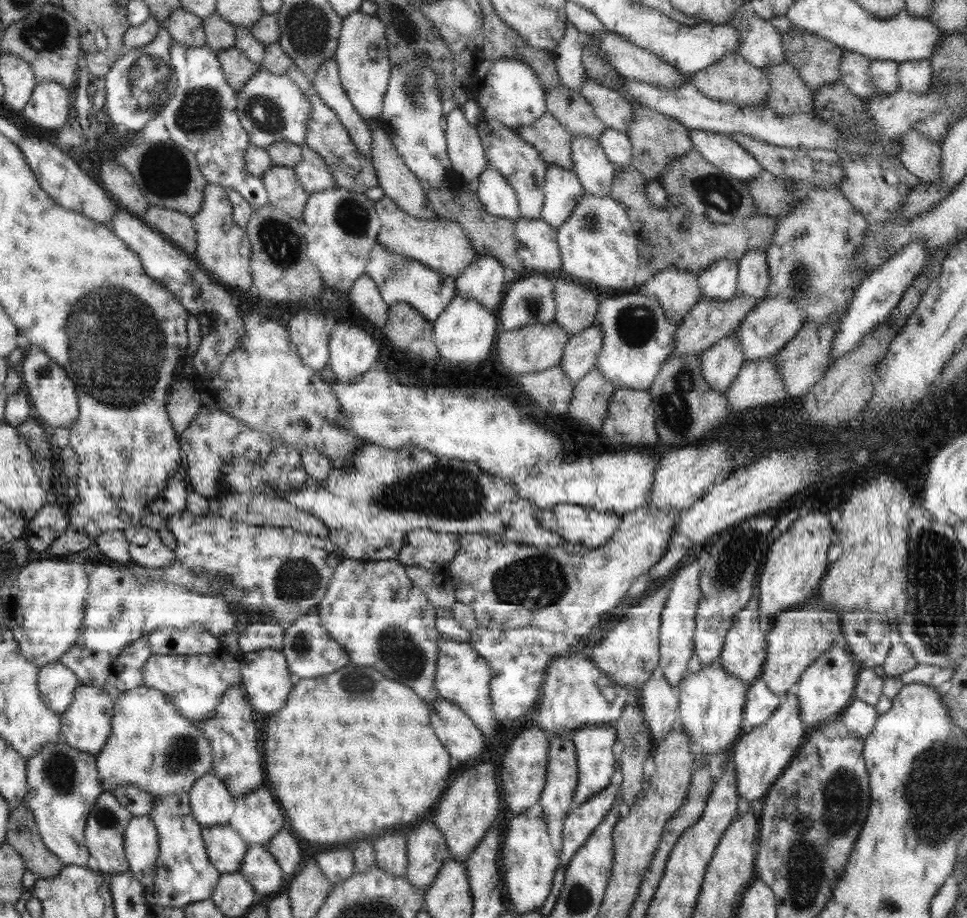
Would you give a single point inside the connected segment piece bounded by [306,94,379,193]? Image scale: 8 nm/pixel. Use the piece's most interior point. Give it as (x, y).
(326, 135)

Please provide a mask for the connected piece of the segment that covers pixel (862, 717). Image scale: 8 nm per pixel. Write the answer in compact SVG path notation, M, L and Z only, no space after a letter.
M854 698L843 710L840 719L848 732L865 739L874 728L878 715L875 706Z

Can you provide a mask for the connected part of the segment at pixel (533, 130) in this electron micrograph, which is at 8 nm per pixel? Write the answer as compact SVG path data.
M546 111L532 126L522 126L515 132L528 144L535 146L544 162L573 170L571 143L573 136Z

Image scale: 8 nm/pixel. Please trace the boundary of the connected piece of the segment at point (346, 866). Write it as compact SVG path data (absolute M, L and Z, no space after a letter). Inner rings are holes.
M350 848L330 850L316 856L317 865L332 884L340 884L354 873L354 857Z

